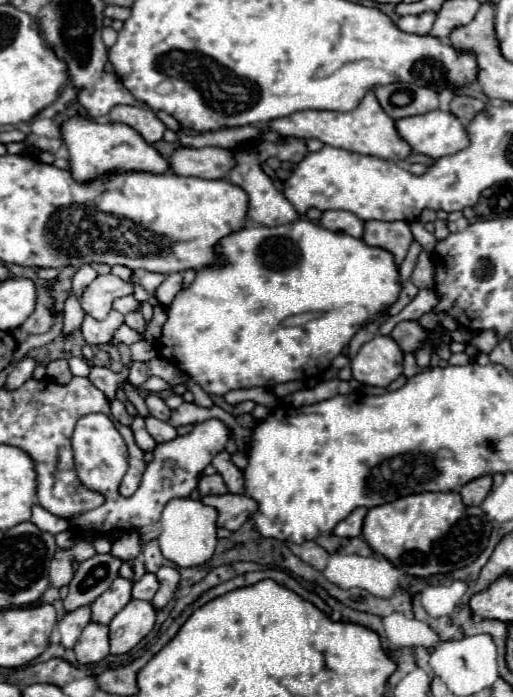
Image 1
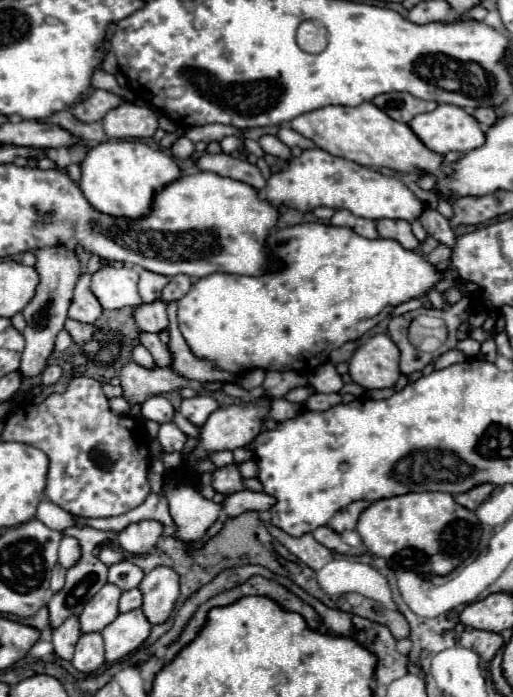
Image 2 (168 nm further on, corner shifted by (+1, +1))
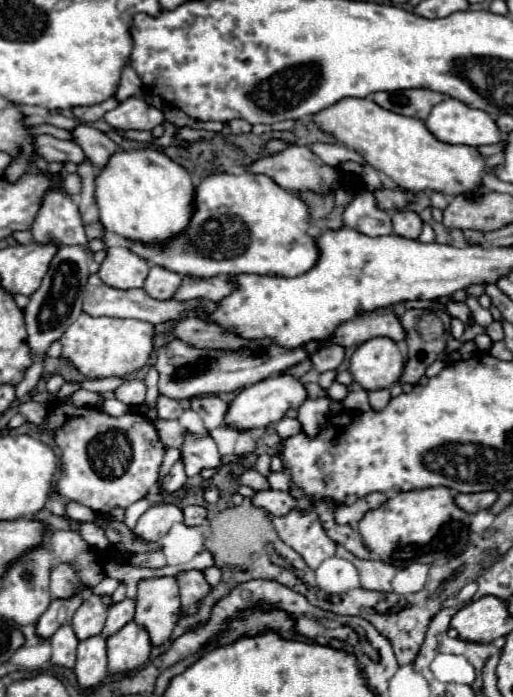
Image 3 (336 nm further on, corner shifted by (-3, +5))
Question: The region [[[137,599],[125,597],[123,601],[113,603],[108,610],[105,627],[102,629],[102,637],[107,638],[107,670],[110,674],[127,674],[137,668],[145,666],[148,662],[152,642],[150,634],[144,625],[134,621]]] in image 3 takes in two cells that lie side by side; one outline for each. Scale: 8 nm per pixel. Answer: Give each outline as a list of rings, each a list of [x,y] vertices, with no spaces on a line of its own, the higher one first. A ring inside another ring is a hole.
[[[125,597],[123,601],[113,603],[108,610],[105,627],[102,629],[102,637],[110,637],[114,632],[122,629],[126,623],[134,620],[137,599]]]
[[[132,620],[107,637],[107,670],[110,674],[127,674],[148,662],[152,642],[144,625]]]

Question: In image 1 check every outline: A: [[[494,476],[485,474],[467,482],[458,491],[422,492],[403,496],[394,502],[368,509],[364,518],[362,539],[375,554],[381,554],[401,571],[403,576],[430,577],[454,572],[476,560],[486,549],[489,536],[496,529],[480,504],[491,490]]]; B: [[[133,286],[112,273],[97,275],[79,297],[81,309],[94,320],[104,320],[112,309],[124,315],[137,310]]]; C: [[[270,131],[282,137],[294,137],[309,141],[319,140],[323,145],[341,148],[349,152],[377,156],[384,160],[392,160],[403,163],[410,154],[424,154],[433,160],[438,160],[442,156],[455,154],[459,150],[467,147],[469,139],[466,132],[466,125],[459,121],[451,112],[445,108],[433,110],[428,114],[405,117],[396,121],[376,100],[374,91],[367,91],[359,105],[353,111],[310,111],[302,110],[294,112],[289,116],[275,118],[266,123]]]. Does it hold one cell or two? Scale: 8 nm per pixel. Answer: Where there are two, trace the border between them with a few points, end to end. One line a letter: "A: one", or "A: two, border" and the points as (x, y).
A: two, border (458, 491), (464, 503), (479, 506)
B: two, border (132, 293), (126, 293), (116, 298), (111, 305), (112, 308)
C: two, border (395, 121), (394, 128), (396, 132), (412, 152)

